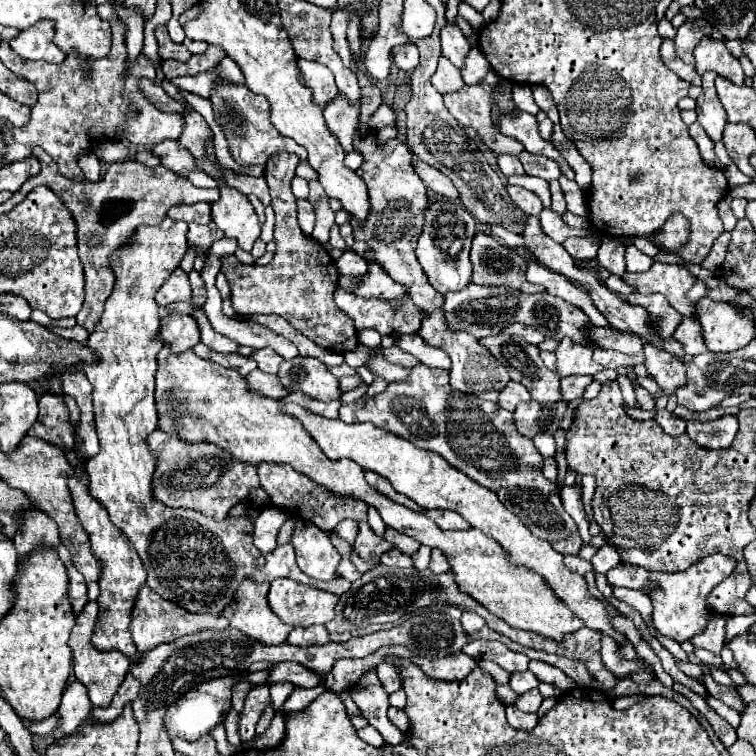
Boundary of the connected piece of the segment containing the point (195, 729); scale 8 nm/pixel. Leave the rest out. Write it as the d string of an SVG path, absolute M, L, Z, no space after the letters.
M272 669L251 673L251 675L225 675L225 677L217 677L213 681L205 681L197 687L193 687L191 691L187 691L179 701L175 701L173 705L169 705L167 715L165 715L165 727L169 729L171 737L183 737L183 739L199 739L207 733L211 733L217 725L221 725L231 709L231 695L233 695L233 687L239 681L251 681L251 683L264 684L265 677L269 677Z

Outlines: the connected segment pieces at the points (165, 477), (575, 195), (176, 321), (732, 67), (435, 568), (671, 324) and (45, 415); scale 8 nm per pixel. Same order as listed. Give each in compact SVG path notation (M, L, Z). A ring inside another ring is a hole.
M153 431L149 435L149 447L157 453L157 473L153 475L153 493L167 507L191 507L213 519L227 517L229 509L251 497L253 489L259 489L257 465L235 461L235 457L213 443L191 443L177 433Z
M563 173L559 177L559 183L561 183L561 189L563 189L565 199L567 199L567 209L577 213L577 215L585 215L587 213L587 205L585 205L585 195L579 189L579 185L575 181L571 181L571 179L565 179Z
M165 315L161 319L161 339L171 345L173 353L183 353L187 349L193 349L201 337L199 327L191 315Z
M705 37L693 51L695 55L695 71L703 75L705 71L715 71L719 77L729 79L735 85L743 85L743 69L735 57L729 55L723 41L713 41Z
M431 549L431 563L429 569L433 573L447 573L449 571L449 559L441 549Z
M629 293L627 301L631 305L641 305L647 315L649 315L649 323L653 325L655 333L661 339L667 339L673 335L675 327L681 321L681 315L665 301L665 297L661 297L661 293L653 293L653 295L643 295L643 293Z
M45 393L39 399L39 417L29 429L33 437L41 437L53 445L73 449L75 429L69 421L69 409L61 395Z

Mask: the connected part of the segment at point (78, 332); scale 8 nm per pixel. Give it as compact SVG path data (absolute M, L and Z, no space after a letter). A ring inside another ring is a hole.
M75 325L75 327L71 327L71 329L53 327L51 331L53 331L55 335L59 335L59 337L63 337L63 339L73 339L73 341L79 341L79 343L85 343L87 337L89 337L89 333L87 333L81 325Z

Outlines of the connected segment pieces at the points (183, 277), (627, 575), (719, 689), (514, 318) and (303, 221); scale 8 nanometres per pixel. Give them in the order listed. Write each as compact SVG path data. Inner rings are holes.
M177 267L177 269L171 273L171 277L165 281L165 285L157 291L155 301L157 301L159 307L165 307L167 303L173 303L173 301L185 301L185 303L189 303L189 305L195 307L193 297L191 297L189 275L187 275L183 269Z
M713 555L705 561L699 561L697 565L681 571L681 573L653 573L637 565L619 563L613 569L607 571L607 581L613 587L629 587L643 591L653 601L653 623L655 629L661 635L673 637L675 641L687 641L699 633L703 633L709 625L709 621L717 615L711 611L711 605L707 603L709 593L717 583L721 583L727 575L731 575L735 569L735 559L725 555Z
M705 665L700 666L705 673L705 687L707 687L707 691L709 691L709 695L713 695L713 697L717 697L719 701L723 701L725 705L729 705L731 709L735 709L735 711L743 711L743 701L741 701L741 697L737 695L737 691L733 689L733 687L725 687L725 685L720 685L714 681L712 678L709 669Z
M469 283L465 289L445 295L443 311L447 315L451 329L457 331L463 329L477 339L497 335L509 323L523 323L539 329L545 337L559 339L559 341L563 337L571 337L577 343L589 345L583 333L583 327L589 325L589 317L585 317L585 313L581 313L581 309L577 309L575 305L569 305L567 301L553 297L549 293L519 293L519 291L511 291L511 287L505 285L485 287L485 285Z
M297 199L297 207L299 207L299 227L305 235L313 233L315 227L315 211L311 207L311 203L307 199Z

